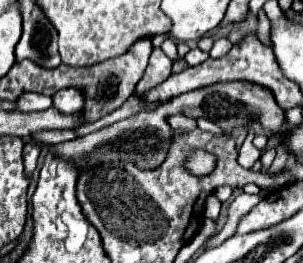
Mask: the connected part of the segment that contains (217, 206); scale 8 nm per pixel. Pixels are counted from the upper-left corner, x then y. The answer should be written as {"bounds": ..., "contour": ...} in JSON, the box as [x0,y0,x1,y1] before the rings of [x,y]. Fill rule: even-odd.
{"bounds":[204,194,221,220],"contour":[[[211,194],[204,204],[204,217],[217,220],[219,217],[219,210],[221,210],[221,202],[217,200],[215,194]]]}

